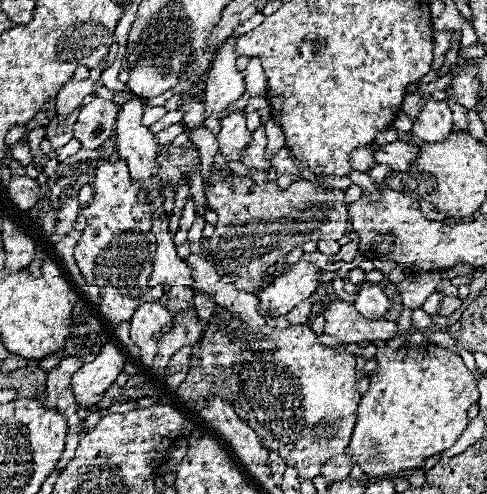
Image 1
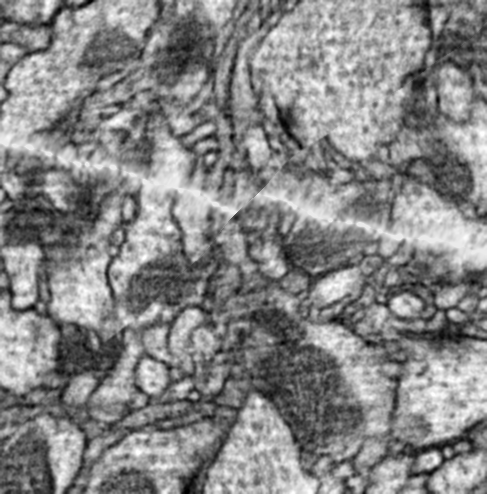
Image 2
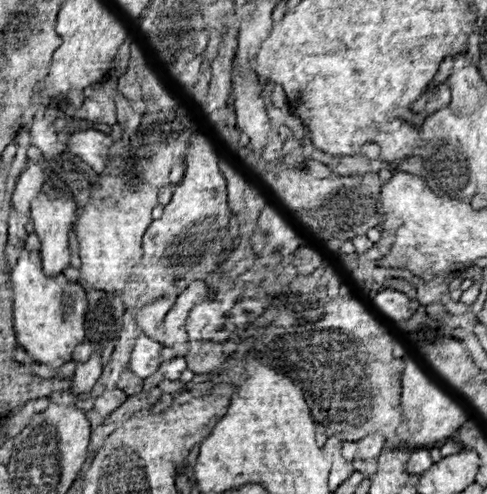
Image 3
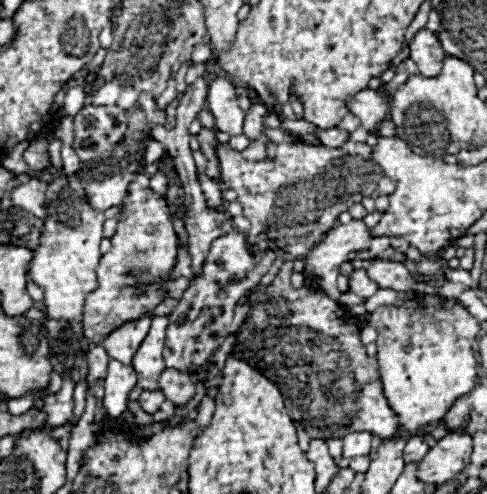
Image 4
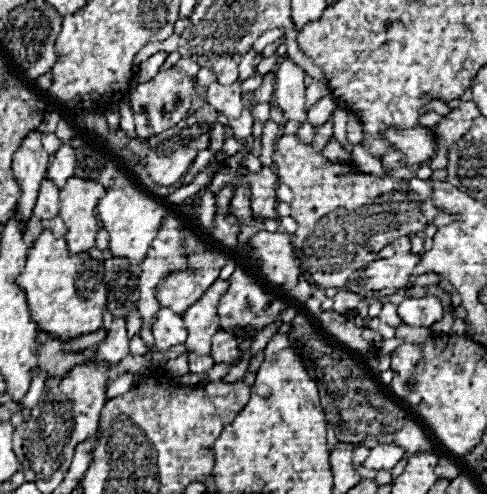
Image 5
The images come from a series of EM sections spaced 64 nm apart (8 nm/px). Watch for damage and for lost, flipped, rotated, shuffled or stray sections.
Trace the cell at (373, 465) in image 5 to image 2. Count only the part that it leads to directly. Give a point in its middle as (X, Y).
(374, 451)

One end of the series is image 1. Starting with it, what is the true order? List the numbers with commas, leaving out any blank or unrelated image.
1, 2, 3, 4, 5

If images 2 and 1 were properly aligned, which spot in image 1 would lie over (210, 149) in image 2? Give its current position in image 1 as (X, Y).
(179, 133)

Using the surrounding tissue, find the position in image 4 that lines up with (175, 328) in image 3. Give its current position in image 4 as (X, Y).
(152, 359)

